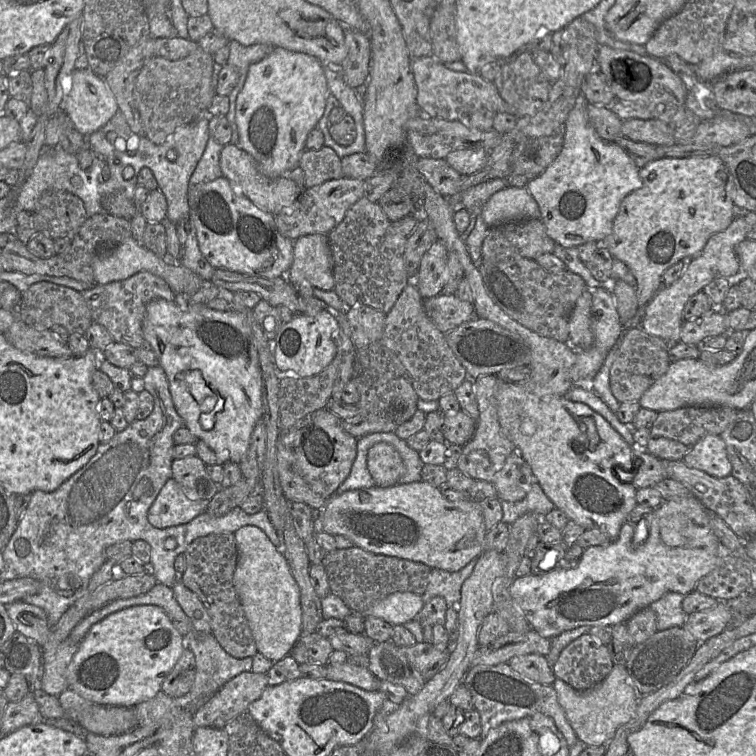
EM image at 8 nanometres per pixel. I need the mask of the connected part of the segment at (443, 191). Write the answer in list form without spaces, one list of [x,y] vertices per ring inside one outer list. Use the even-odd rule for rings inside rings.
[[[419,157],[416,168],[424,180],[442,196],[452,196],[460,192],[462,174],[451,167],[446,158],[433,159]]]

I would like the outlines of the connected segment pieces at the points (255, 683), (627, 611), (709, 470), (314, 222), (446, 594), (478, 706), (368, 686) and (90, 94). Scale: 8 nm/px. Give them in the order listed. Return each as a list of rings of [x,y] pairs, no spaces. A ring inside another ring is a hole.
[[[242,672],[230,679],[194,713],[194,730],[197,727],[223,729],[246,712],[267,686],[267,673]]]
[[[695,496],[664,500],[653,512],[644,517],[648,528],[646,540],[638,545],[632,544],[635,523],[623,524],[618,538],[608,545],[592,546],[583,550],[575,567],[557,566],[541,574],[531,573],[516,577],[510,588],[510,594],[517,608],[523,613],[532,628],[541,636],[553,639],[565,631],[578,627],[614,626],[626,623],[635,613],[649,607],[667,592],[687,595],[695,591],[697,582],[713,569],[722,548],[710,526],[709,510]],[[660,527],[674,528],[687,538],[687,542],[678,547],[664,544],[660,538]]]
[[[706,434],[682,460],[688,467],[716,478],[731,475],[732,465],[728,459],[725,442],[720,435]]]
[[[343,177],[304,189],[291,206],[275,215],[277,230],[293,241],[310,234],[328,235],[343,220],[350,207],[363,197],[364,188],[365,180]]]
[[[477,559],[471,560],[462,569],[449,572],[432,568],[429,574],[429,582],[425,592],[421,595],[424,604],[435,596],[443,597],[447,606],[452,606],[459,612],[461,599],[461,587],[464,581],[472,574]]]
[[[508,663],[471,666],[462,683],[472,695],[474,709],[480,713],[482,727],[480,738],[484,738],[490,730],[504,722],[542,713],[553,719],[570,748],[577,742],[577,735],[562,711],[553,685],[526,679],[515,672]]]
[[[355,663],[327,664],[325,679],[345,682],[366,691],[378,691],[380,681],[366,666]]]
[[[90,68],[74,70],[65,112],[84,136],[98,131],[118,112],[114,94]]]

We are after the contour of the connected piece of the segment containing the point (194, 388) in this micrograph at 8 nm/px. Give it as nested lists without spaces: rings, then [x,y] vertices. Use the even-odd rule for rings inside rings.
[[[183,295],[175,301],[151,300],[143,321],[145,341],[159,358],[169,382],[175,409],[186,427],[198,440],[205,442],[223,462],[241,462],[246,453],[255,425],[263,417],[262,378],[257,348],[252,330],[245,317],[234,310],[217,311],[206,304],[188,305]],[[214,412],[213,427],[204,428],[200,415]]]

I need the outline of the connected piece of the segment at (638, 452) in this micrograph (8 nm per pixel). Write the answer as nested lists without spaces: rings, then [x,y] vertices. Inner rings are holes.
[[[635,441],[634,445],[632,445],[632,448],[634,453],[635,469],[634,469],[634,478],[631,484],[636,489],[645,487],[654,487],[654,485],[657,484],[658,482],[668,478],[661,459],[650,455],[648,451],[638,448],[635,444]]]

